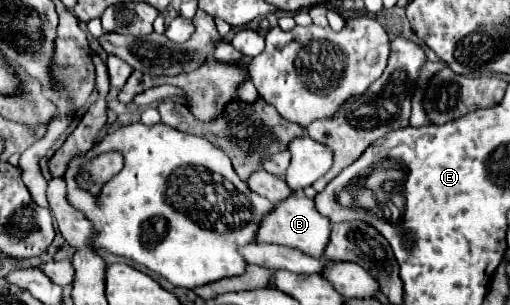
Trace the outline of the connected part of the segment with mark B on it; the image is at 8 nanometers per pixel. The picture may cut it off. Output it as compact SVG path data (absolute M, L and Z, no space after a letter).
M294 194L292 198L288 198L288 202L280 202L280 206L274 206L268 218L264 218L256 234L256 242L280 244L302 250L304 254L312 254L314 258L320 258L324 254L324 248L328 246L330 230L332 230L330 220L316 210L316 202L312 198L306 198L304 194Z

